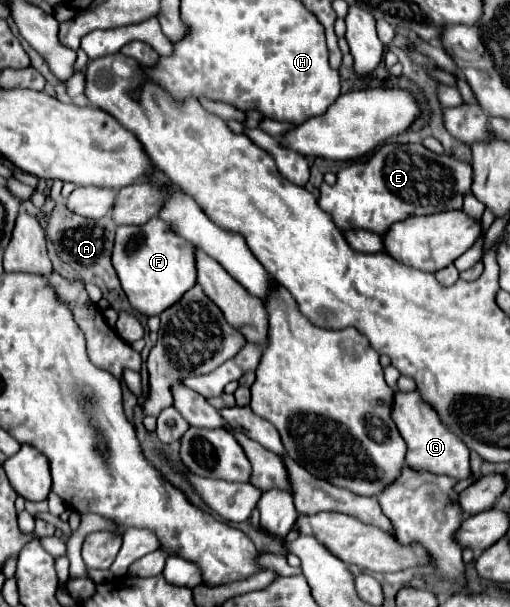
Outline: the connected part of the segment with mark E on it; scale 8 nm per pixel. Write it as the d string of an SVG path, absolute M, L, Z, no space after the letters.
M383 144L367 164L353 164L337 172L337 184L323 184L319 206L333 216L339 230L369 230L383 236L391 224L413 214L461 210L465 192L471 190L473 170L469 162L435 154L423 144Z

